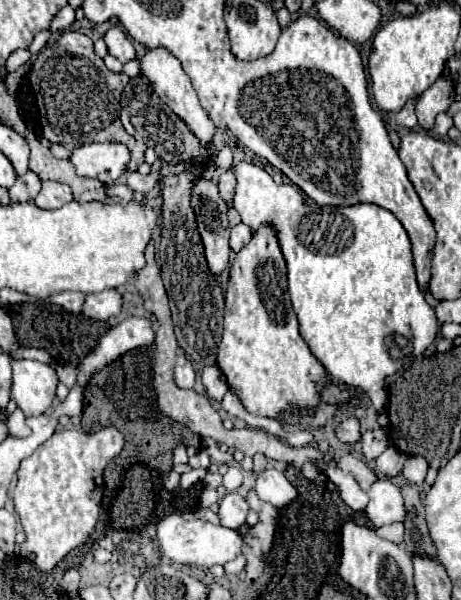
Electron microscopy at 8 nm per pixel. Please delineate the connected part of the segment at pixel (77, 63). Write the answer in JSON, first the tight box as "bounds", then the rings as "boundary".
{"bounds":[29,31,145,171],"boundary":[[[63,31],[55,45],[43,47],[31,67],[29,81],[33,91],[39,91],[39,99],[45,111],[41,121],[43,137],[61,145],[83,145],[93,141],[115,141],[129,147],[131,159],[127,171],[137,171],[143,163],[145,145],[131,137],[119,119],[121,93],[129,81],[125,73],[113,73],[105,67],[103,59],[95,55],[93,41],[81,31]]]}

